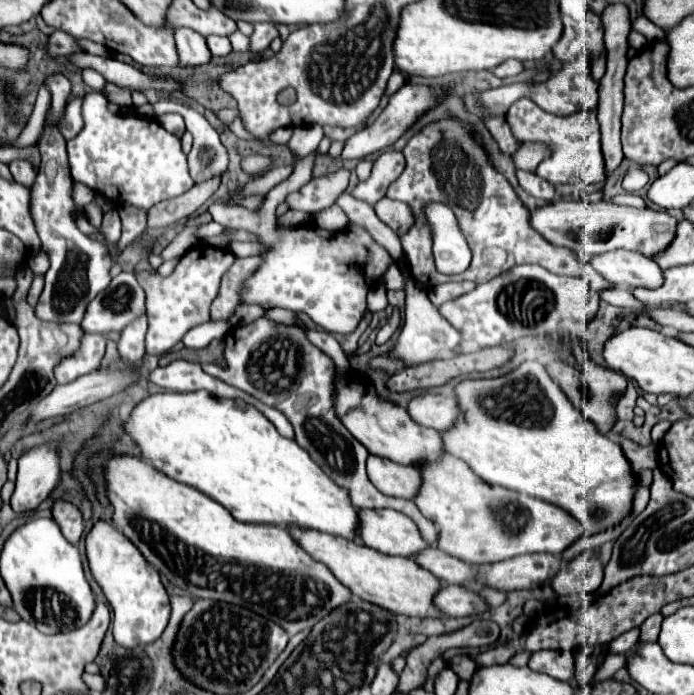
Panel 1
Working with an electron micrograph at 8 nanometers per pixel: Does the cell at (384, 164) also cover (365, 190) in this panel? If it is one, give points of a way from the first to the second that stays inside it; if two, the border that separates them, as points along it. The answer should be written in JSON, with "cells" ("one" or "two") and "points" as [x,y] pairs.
{"cells":"one","points":[[378,178]]}

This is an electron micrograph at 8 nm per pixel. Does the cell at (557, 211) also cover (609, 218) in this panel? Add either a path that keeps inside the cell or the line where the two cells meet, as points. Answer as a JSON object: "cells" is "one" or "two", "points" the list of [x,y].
{"cells":"one","points":[[583,213]]}

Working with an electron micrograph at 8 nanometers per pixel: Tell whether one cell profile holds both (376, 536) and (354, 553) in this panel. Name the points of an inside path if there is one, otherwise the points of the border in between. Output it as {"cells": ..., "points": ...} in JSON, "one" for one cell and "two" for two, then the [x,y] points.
{"cells":"two","points":[[356,540],[360,544],[371,547],[371,549],[381,551],[381,553],[412,558]]}

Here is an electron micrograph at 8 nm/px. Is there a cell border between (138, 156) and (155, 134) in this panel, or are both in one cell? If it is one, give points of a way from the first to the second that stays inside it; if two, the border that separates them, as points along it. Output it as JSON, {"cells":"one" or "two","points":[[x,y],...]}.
{"cells":"one","points":[[142,155]]}

